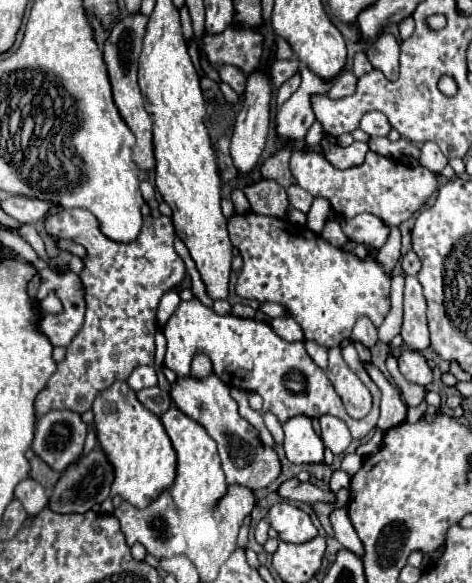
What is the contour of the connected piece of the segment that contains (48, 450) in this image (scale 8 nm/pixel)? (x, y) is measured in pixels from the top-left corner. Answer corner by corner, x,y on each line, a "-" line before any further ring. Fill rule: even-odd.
50,410
38,420
32,450
58,472
64,472
84,448
88,426
72,410

